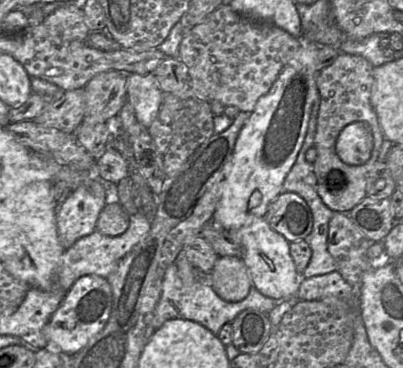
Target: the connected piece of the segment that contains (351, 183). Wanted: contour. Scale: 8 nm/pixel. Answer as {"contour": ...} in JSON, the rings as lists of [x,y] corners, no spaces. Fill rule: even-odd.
{"contour":[[[340,53],[336,59],[323,66],[316,79],[320,107],[313,147],[317,158],[313,163],[316,191],[332,211],[349,212],[366,196],[366,175],[378,161],[381,145],[385,140],[370,97],[373,85],[373,65],[359,55]],[[353,122],[365,122],[371,128],[374,140],[371,157],[361,165],[344,163],[336,153],[336,141],[342,129]]]}

